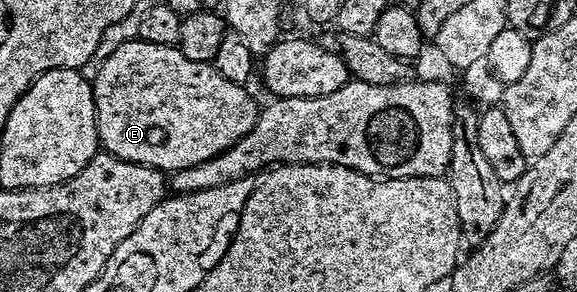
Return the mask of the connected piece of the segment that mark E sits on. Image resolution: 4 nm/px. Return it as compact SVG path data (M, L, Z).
M139 38L131 39L126 41L125 44L118 45L101 62L100 69L97 70L96 76L94 75L92 80L92 93L96 103L96 129L100 135L100 148L103 151L122 158L126 162L134 162L147 168L158 168L165 174L171 174L182 170L186 166L198 166L198 162L206 162L218 154L222 154L224 150L234 146L254 126L258 115L258 104L252 101L251 94L247 92L249 89L245 85L235 84L226 78L222 78L222 74L218 74L218 70L211 63L203 64L186 58L186 54L182 54L179 47L154 46Z

